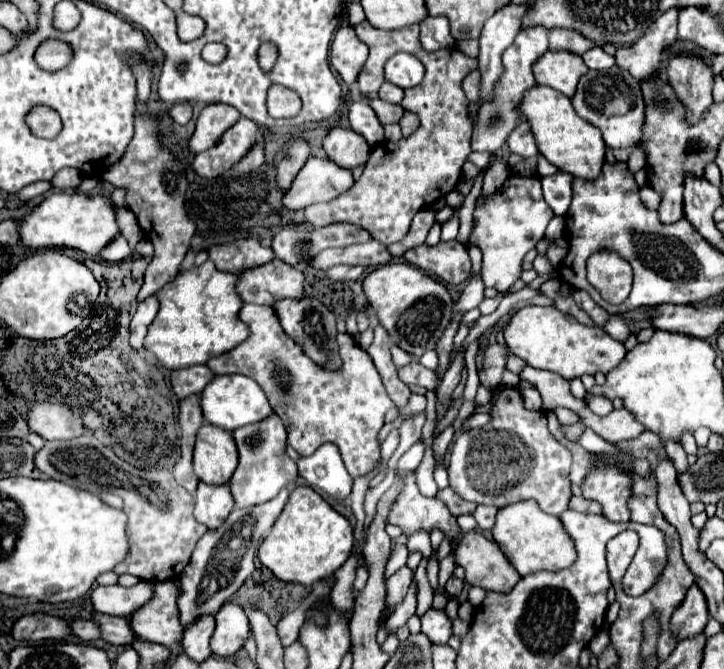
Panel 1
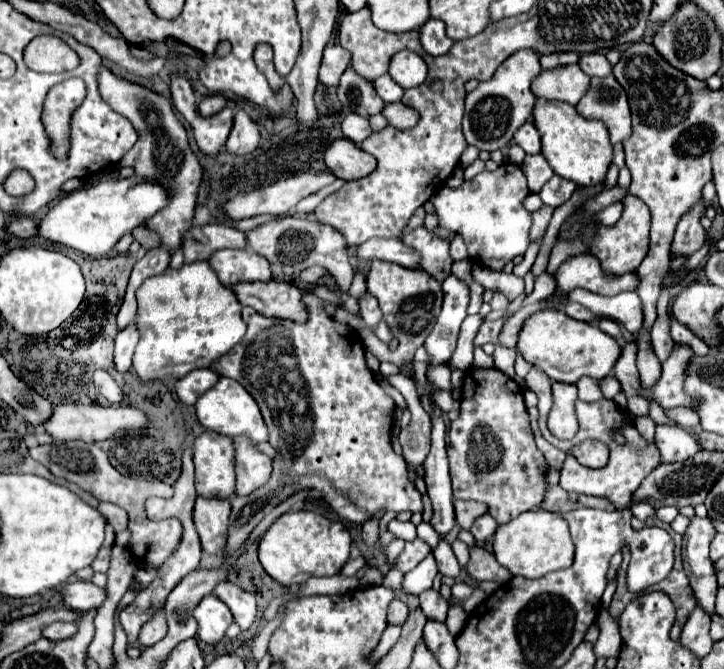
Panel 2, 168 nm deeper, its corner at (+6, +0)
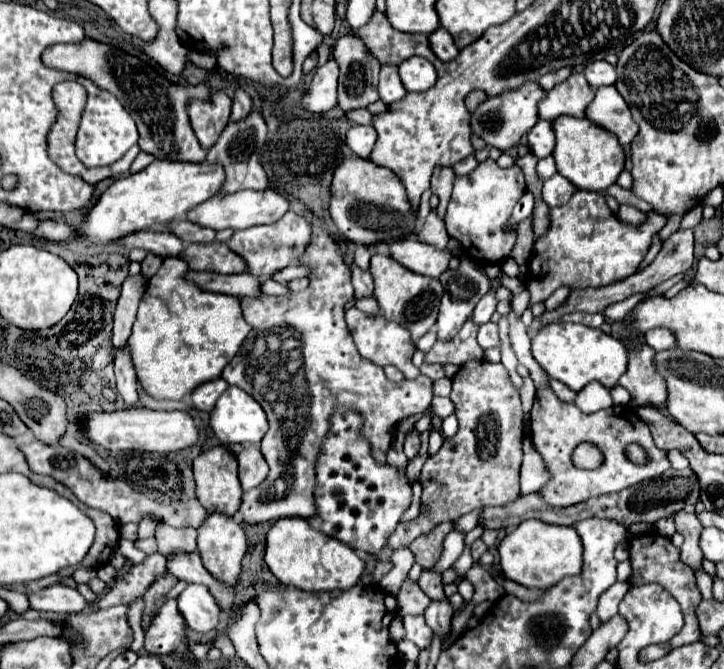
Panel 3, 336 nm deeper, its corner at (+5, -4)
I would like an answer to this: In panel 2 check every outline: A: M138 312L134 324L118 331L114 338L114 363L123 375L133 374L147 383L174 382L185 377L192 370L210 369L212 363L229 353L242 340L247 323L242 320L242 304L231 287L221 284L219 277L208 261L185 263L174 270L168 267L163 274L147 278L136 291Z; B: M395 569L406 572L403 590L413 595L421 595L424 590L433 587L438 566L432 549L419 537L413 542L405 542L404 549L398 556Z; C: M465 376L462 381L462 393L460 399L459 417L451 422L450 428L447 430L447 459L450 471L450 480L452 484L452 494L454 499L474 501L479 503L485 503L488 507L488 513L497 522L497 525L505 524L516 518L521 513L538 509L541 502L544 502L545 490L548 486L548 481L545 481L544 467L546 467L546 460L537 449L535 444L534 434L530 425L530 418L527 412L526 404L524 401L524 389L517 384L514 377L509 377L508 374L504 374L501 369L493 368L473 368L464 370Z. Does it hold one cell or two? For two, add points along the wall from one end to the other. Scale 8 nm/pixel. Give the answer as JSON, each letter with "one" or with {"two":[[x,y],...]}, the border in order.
{"A":{"two":[[134,324],[138,332],[138,342],[131,358],[131,368],[133,371]]},"B":{"two":[[431,554],[429,553],[406,573]]},"C":"one"}

